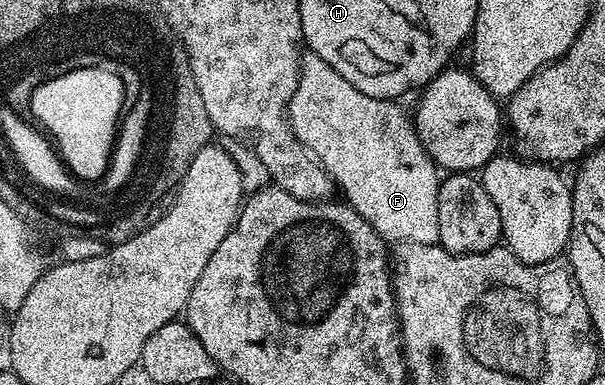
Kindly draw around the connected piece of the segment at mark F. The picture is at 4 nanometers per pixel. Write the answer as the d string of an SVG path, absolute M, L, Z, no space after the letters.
M306 51L301 58L301 77L297 83L295 94L289 103L289 123L293 125L293 132L299 138L299 142L303 142L309 147L317 161L329 171L329 176L334 185L339 189L339 192L346 196L342 197L347 201L349 207L355 209L381 235L382 240L403 244L410 244L411 242L436 244L439 238L439 202L437 201L439 198L439 190L437 189L439 169L427 154L425 147L419 142L419 134L410 113L408 116L399 105L400 103L397 100L371 98L367 94L363 94L363 90L355 90L355 86L351 86L351 82L347 82L347 78L343 78L343 74L339 74L334 68L327 66L327 62L323 62L323 58L319 58L314 52Z

